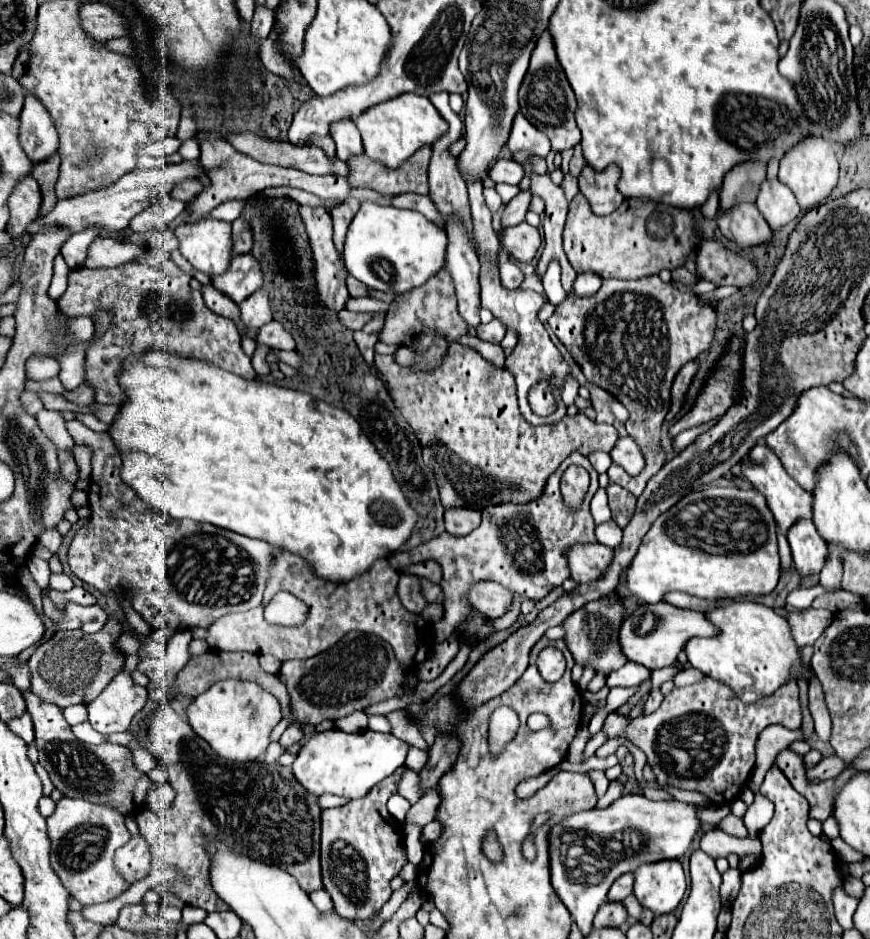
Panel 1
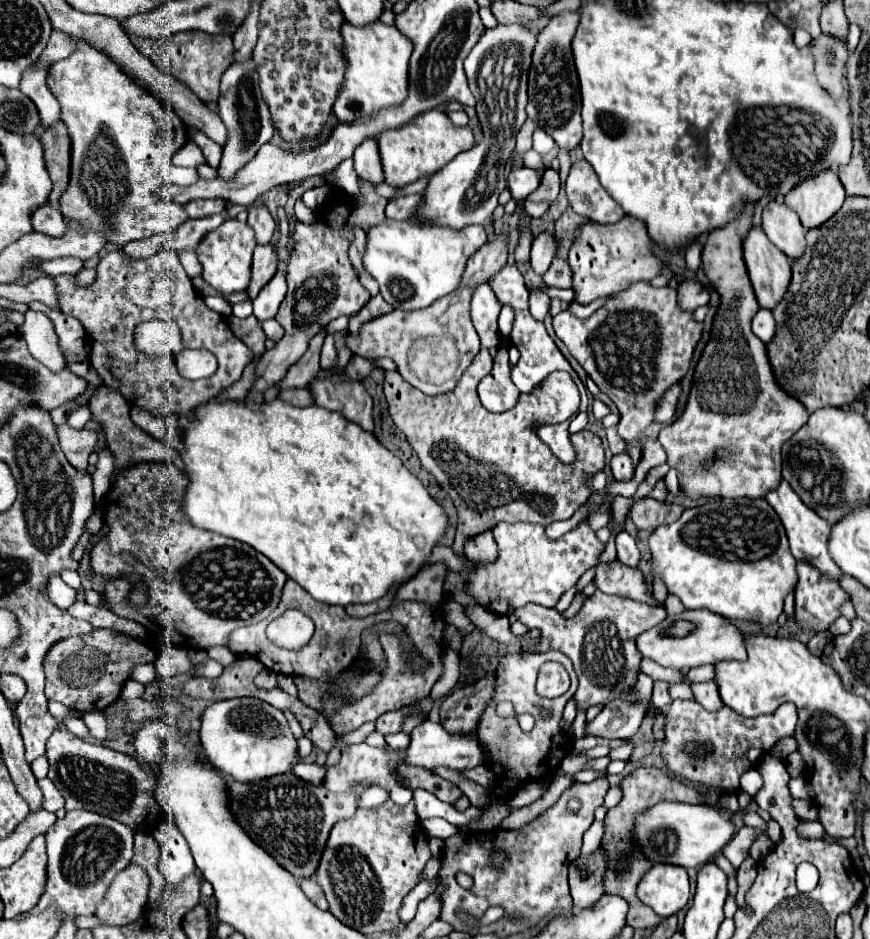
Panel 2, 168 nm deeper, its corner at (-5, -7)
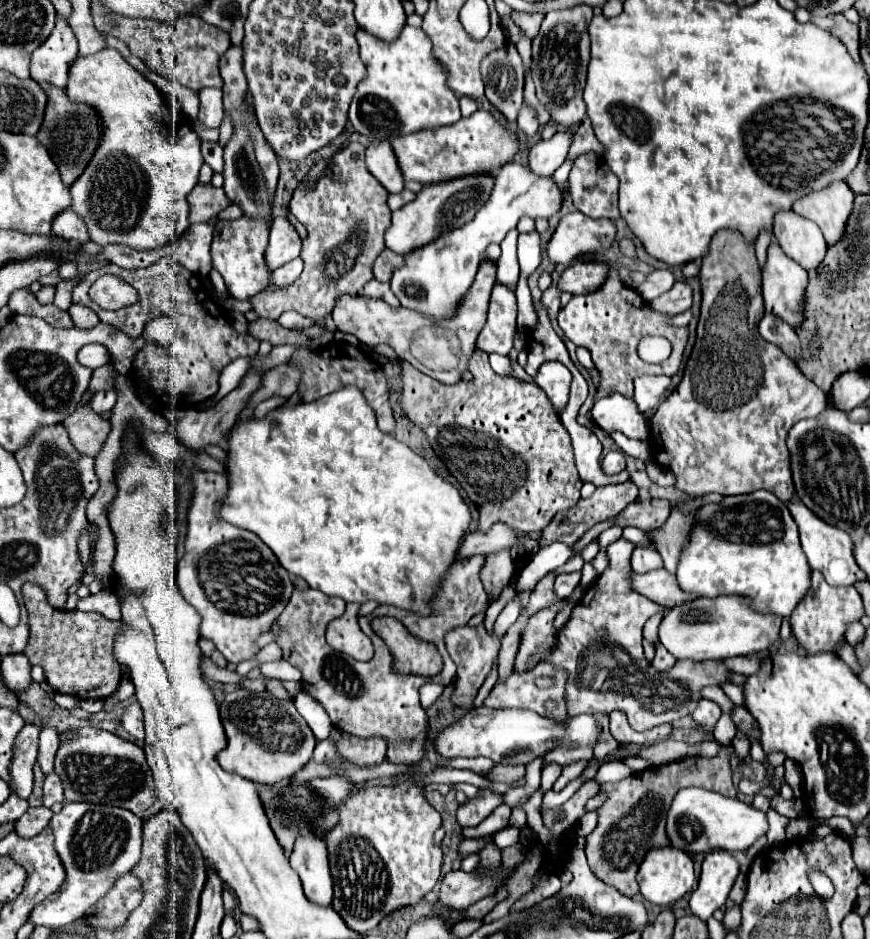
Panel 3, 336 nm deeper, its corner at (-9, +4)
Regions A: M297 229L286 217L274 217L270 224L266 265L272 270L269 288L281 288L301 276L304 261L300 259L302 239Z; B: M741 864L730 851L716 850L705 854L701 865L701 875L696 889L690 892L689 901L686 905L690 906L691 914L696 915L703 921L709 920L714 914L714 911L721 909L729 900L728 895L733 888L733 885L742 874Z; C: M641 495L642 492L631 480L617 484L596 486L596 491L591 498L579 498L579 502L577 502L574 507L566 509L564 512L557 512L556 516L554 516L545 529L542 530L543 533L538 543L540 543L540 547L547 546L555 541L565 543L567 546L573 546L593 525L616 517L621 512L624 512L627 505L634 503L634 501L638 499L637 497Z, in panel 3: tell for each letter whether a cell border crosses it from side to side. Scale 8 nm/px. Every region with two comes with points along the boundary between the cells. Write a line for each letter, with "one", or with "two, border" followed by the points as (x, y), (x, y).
A: two, border (299, 257), (296, 256), (272, 270)
B: one
C: one

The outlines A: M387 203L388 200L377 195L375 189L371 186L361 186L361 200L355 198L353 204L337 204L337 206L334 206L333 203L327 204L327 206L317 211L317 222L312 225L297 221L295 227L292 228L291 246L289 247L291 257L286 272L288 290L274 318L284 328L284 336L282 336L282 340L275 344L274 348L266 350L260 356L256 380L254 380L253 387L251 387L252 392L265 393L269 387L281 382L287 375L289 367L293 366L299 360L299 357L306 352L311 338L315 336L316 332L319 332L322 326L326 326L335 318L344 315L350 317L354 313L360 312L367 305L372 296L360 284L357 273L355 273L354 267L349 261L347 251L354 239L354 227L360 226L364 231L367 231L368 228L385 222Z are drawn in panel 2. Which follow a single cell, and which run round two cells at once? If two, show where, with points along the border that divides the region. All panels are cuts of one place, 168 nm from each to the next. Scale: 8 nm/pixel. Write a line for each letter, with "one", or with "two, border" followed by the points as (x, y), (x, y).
A: one

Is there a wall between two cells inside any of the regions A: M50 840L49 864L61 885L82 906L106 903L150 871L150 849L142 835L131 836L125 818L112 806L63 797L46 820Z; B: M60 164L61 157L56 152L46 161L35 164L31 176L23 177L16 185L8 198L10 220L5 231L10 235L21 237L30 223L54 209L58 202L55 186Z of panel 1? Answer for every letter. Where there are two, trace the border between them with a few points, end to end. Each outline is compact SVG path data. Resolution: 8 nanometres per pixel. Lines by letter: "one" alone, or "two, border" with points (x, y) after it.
A: two, border (131, 836), (113, 856), (113, 867), (116, 873), (128, 885)
B: two, border (31, 175), (37, 183), (41, 195), (39, 217)

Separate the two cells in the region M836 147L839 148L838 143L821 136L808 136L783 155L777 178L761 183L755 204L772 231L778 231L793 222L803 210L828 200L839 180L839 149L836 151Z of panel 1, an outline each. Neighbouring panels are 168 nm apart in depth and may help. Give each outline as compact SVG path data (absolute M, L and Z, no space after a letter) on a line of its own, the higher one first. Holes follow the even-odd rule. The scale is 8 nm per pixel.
M811 135L795 148L787 151L780 160L777 179L786 185L796 197L801 209L807 210L819 206L828 200L834 192L839 180L839 148L838 143L831 142L821 136Z
M777 178L761 183L755 204L772 231L782 229L803 212L791 189Z

